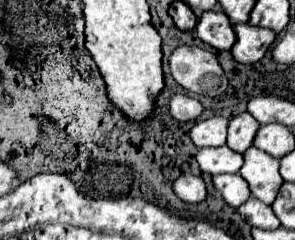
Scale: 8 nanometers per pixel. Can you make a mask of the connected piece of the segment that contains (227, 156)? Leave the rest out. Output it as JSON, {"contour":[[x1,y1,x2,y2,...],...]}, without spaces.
{"contour":[[228,146,202,148,202,150,198,150,196,160,200,164,200,170,206,172,206,174,212,174,212,176,216,176,216,174,236,174,244,164,242,154,236,154]]}

